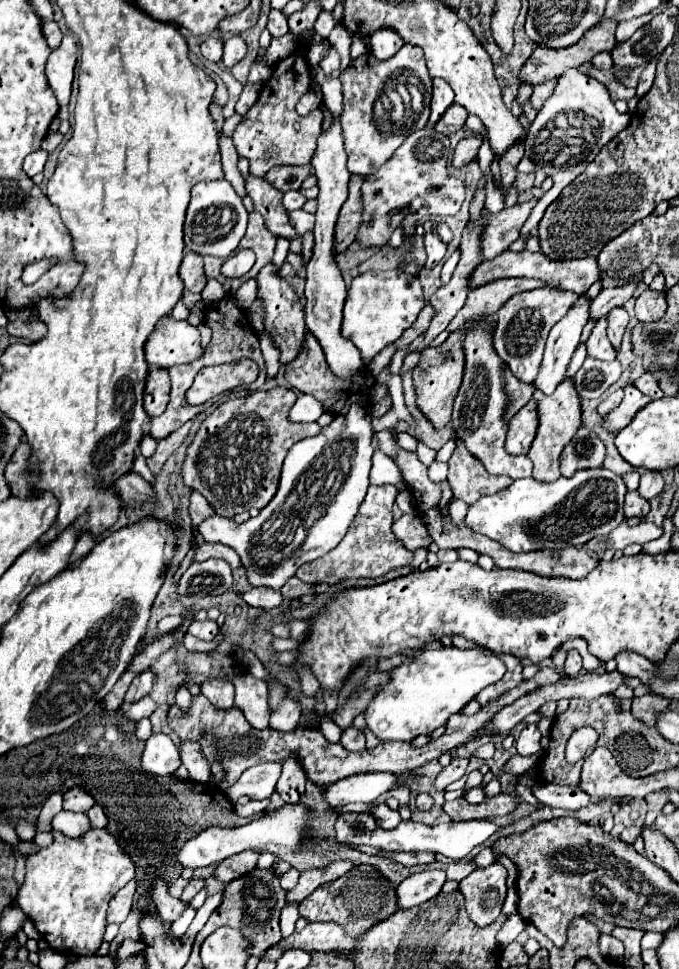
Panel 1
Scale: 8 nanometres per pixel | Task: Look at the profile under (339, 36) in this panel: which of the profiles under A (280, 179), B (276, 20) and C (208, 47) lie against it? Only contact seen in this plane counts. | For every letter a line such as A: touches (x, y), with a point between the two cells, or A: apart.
A: apart
B: apart
C: apart

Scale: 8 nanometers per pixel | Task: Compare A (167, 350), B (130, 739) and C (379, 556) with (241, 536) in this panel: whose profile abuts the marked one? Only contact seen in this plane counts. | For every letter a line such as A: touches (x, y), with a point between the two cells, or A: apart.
A: apart
B: apart
C: touches (343, 536)

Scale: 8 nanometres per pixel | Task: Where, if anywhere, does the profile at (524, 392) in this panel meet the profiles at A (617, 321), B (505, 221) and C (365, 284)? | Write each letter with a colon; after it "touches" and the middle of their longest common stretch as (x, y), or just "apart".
A: apart
B: apart
C: apart

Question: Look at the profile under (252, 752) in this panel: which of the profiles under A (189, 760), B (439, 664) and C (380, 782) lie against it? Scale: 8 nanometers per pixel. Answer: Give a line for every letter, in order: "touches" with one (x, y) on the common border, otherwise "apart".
A: touches (200, 747)
B: touches (395, 740)
C: touches (362, 772)

